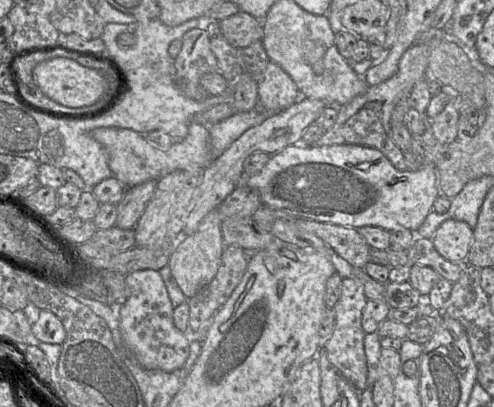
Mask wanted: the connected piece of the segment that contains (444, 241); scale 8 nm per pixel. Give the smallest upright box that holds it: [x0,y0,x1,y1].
[431,219,473,261]

